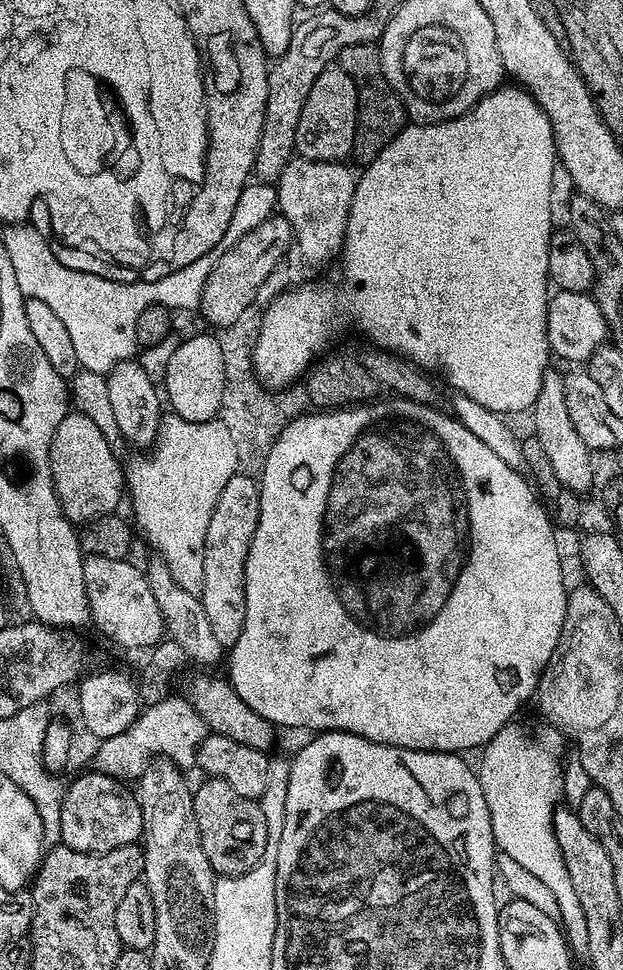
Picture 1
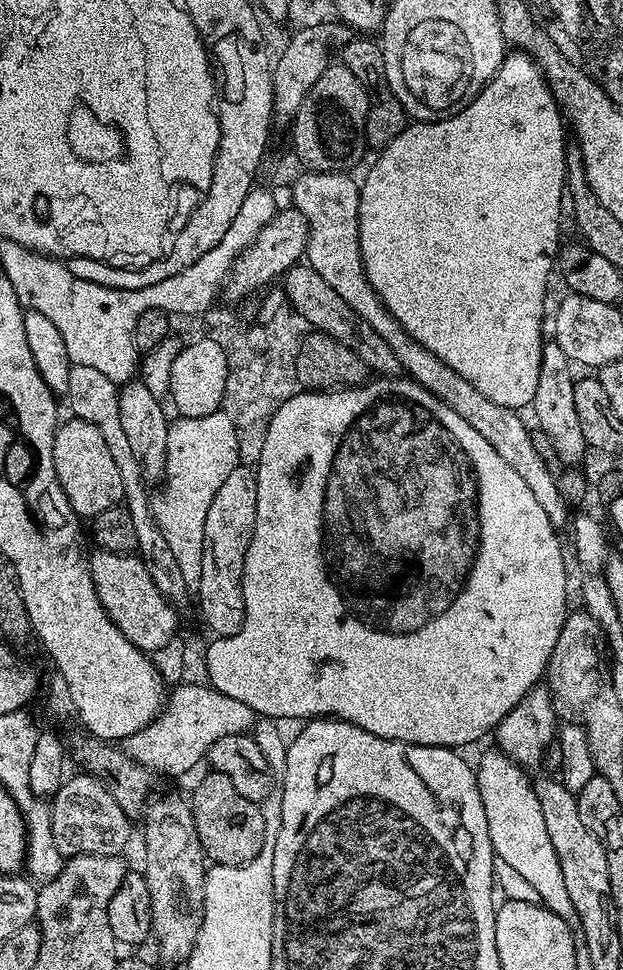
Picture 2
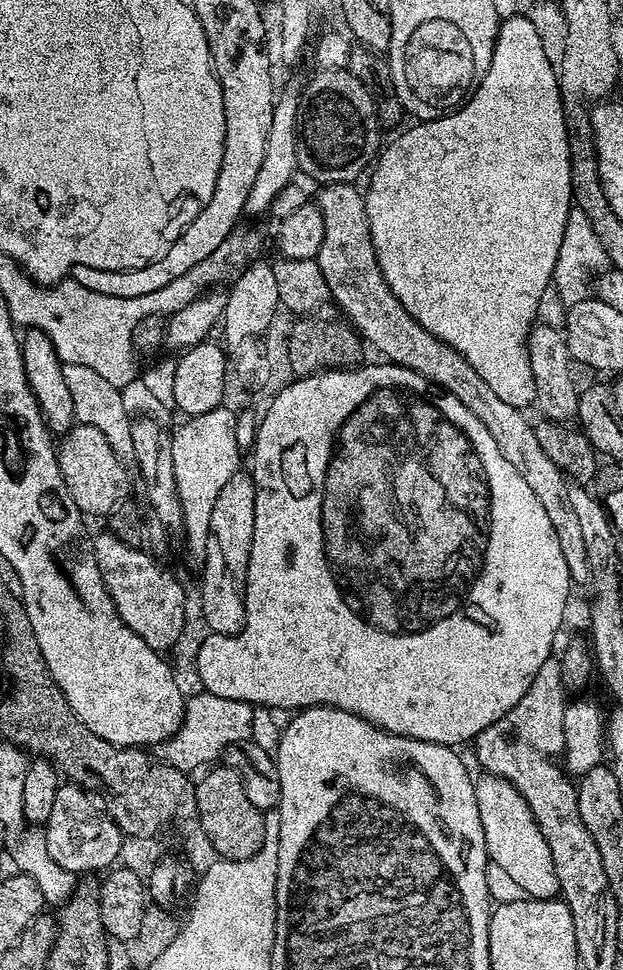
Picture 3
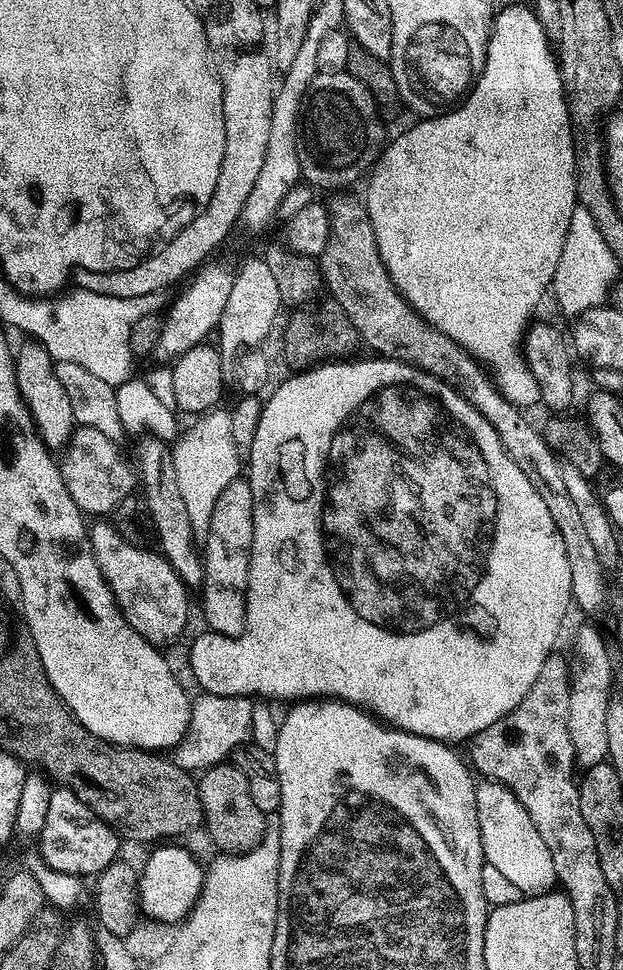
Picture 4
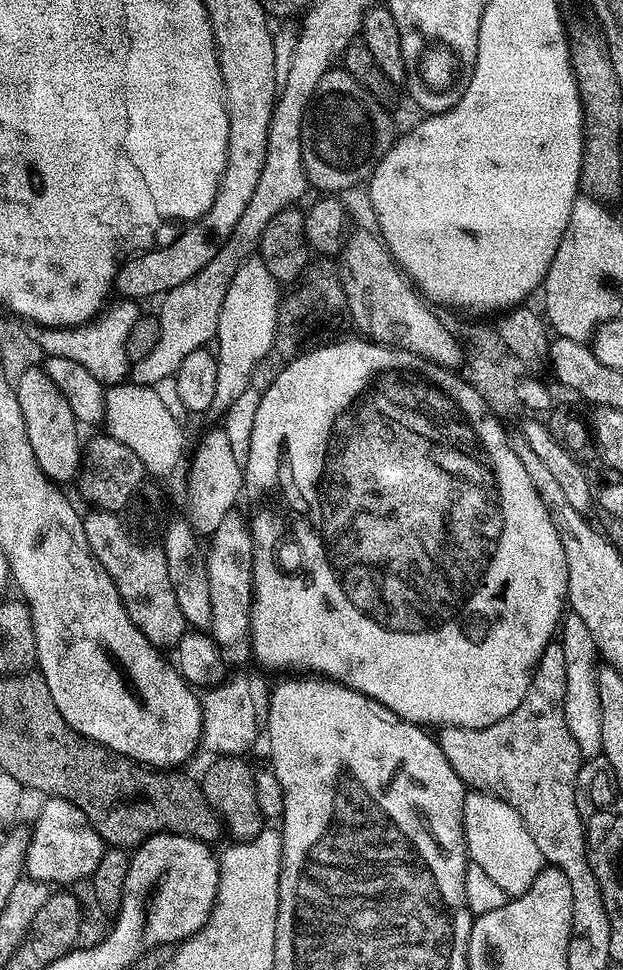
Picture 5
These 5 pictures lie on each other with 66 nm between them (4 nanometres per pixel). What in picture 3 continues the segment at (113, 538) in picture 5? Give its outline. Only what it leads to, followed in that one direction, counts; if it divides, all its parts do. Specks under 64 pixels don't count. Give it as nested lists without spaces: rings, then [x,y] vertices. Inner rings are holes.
[[[107,530],[101,532],[96,544],[94,540],[96,565],[122,622],[126,622],[126,626],[130,626],[130,630],[134,630],[134,634],[138,634],[138,638],[142,638],[142,642],[146,642],[146,646],[150,646],[155,652],[167,653],[167,648],[174,647],[184,632],[183,586],[170,573],[163,572],[160,569],[161,561],[145,551],[144,548],[131,548],[126,546],[126,542],[118,542],[118,538],[114,538],[111,532]]]

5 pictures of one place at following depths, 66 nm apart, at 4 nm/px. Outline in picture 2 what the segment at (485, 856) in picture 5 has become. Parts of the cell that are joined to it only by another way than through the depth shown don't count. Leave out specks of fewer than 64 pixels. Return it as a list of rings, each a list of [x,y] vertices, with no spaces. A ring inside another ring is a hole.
[[[491,750],[475,765],[478,794],[482,794],[482,806],[486,810],[486,826],[490,830],[490,842],[495,859],[506,862],[518,870],[534,890],[538,890],[540,903],[551,909],[558,918],[568,924],[577,923],[574,902],[566,894],[566,881],[558,866],[558,854],[554,854],[554,842],[546,834],[546,821],[542,819],[542,806],[538,806],[533,781],[523,767],[499,750]]]

